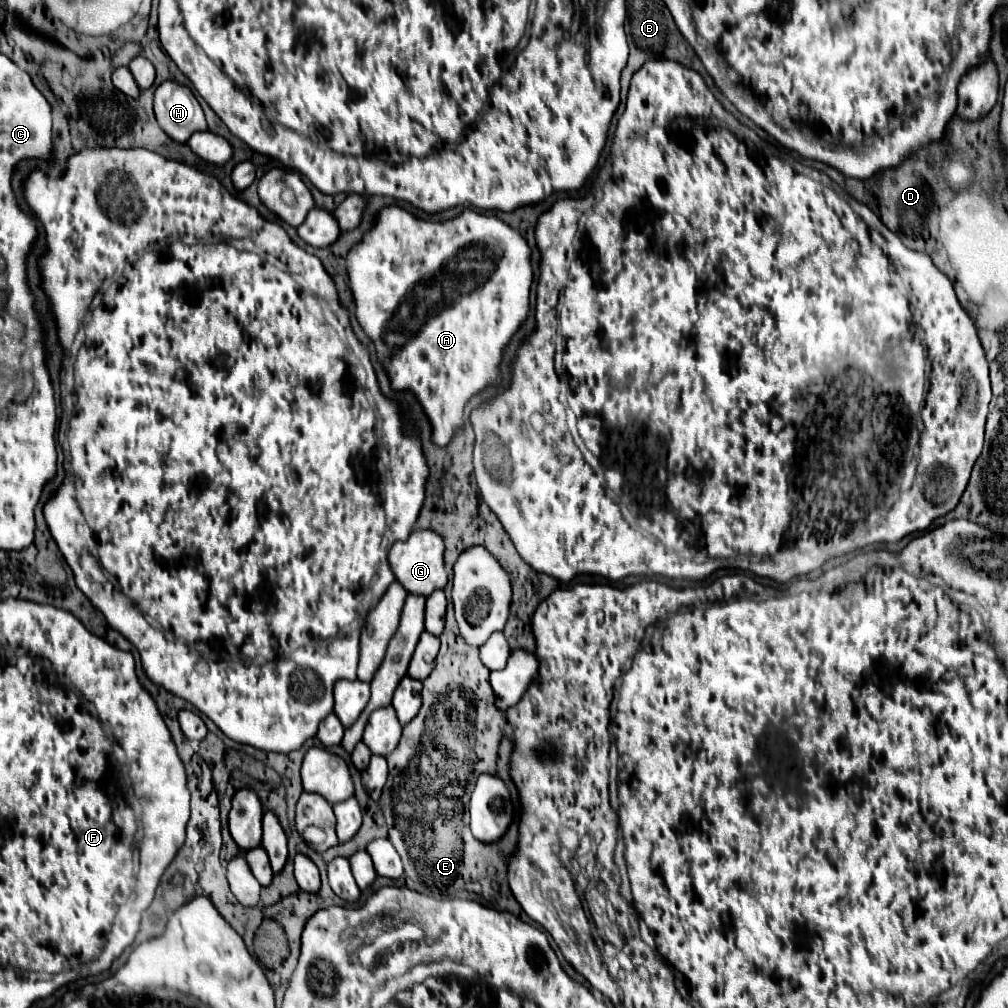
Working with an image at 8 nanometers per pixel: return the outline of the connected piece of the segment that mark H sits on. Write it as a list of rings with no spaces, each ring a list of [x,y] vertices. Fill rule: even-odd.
[[[171,80],[157,86],[153,110],[159,128],[179,144],[185,144],[191,134],[207,130],[203,110],[191,88]]]

